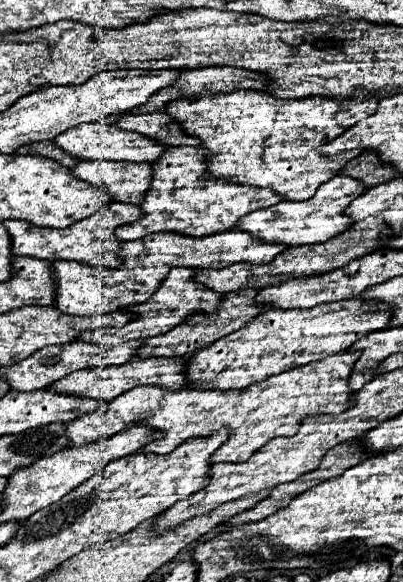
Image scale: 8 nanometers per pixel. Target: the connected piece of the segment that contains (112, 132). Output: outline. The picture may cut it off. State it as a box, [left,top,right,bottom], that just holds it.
[55,121,167,163]

